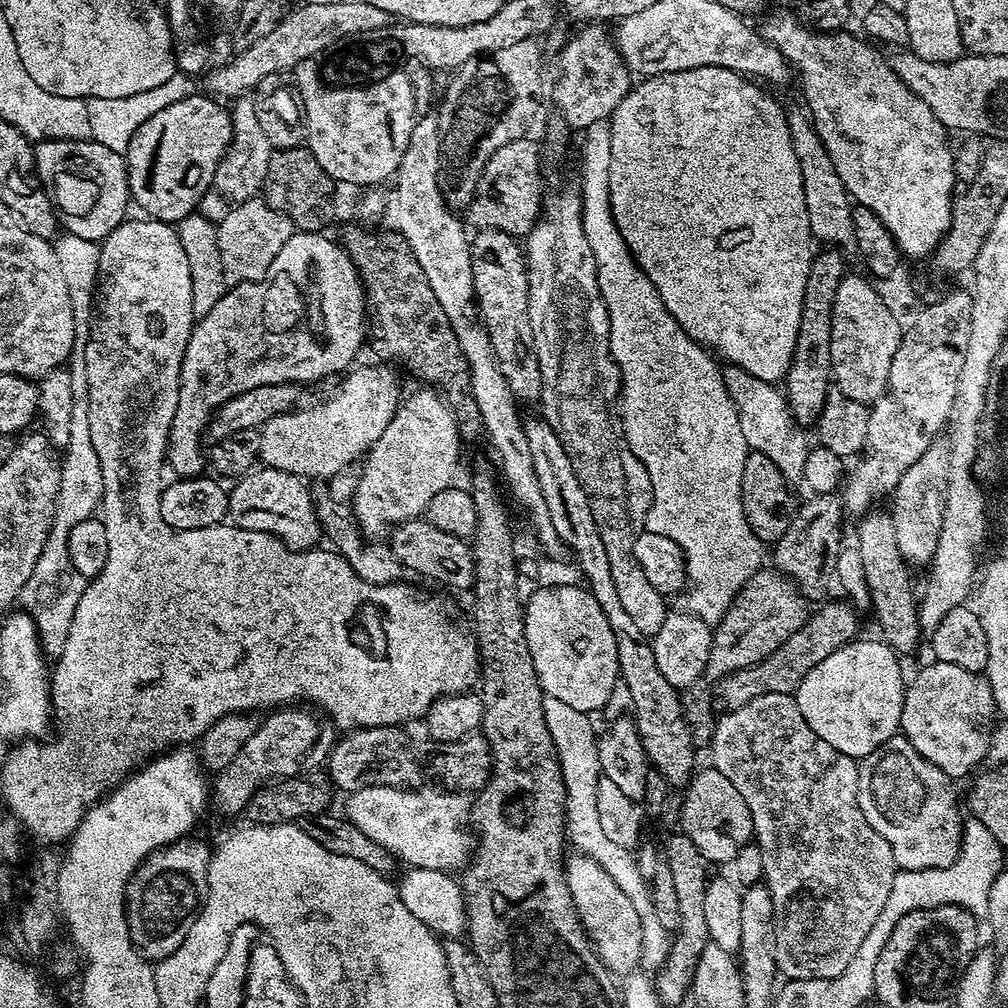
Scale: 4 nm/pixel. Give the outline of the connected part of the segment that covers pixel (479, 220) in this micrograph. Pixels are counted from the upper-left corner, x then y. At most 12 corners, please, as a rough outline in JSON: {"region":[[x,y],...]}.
{"region":[[535,140],[496,150],[464,209],[475,232],[524,236],[538,215]]}

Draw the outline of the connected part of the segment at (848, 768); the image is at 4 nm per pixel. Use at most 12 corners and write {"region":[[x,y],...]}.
{"region":[[760,696],[776,967],[833,980],[896,873],[857,761]]}

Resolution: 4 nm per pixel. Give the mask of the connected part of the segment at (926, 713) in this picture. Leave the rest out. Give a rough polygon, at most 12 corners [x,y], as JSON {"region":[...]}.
{"region":[[931,662],[899,731],[949,778],[979,769],[994,721],[983,675]]}

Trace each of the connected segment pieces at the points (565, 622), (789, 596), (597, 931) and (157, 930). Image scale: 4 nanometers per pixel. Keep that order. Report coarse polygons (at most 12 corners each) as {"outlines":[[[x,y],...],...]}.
{"outlines":[[[572,586],[527,597],[545,697],[594,714],[620,675],[610,622],[576,620]],[[741,587],[709,669],[753,668],[808,621],[803,595]],[[598,862],[564,866],[576,917],[612,972],[640,963],[630,898]],[[210,848],[144,859],[128,927],[149,962],[174,954],[208,894]]]}

